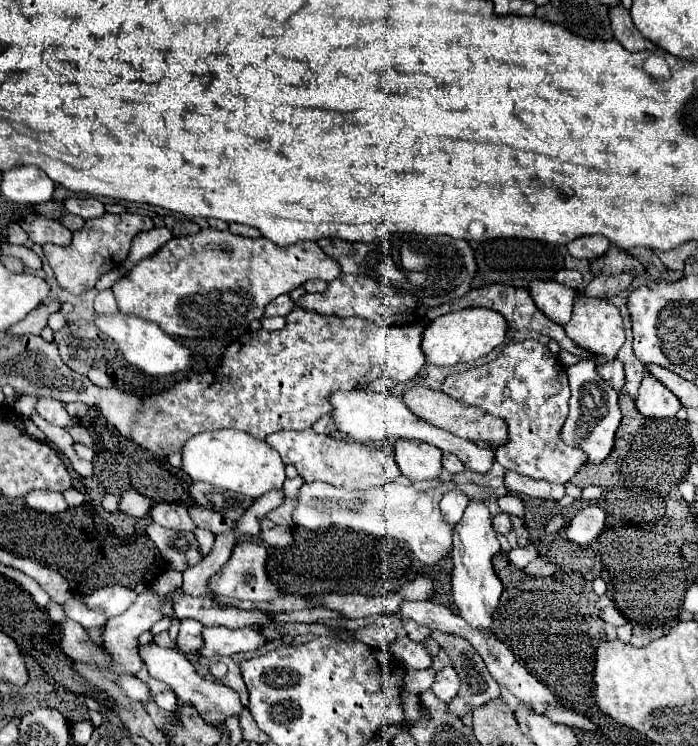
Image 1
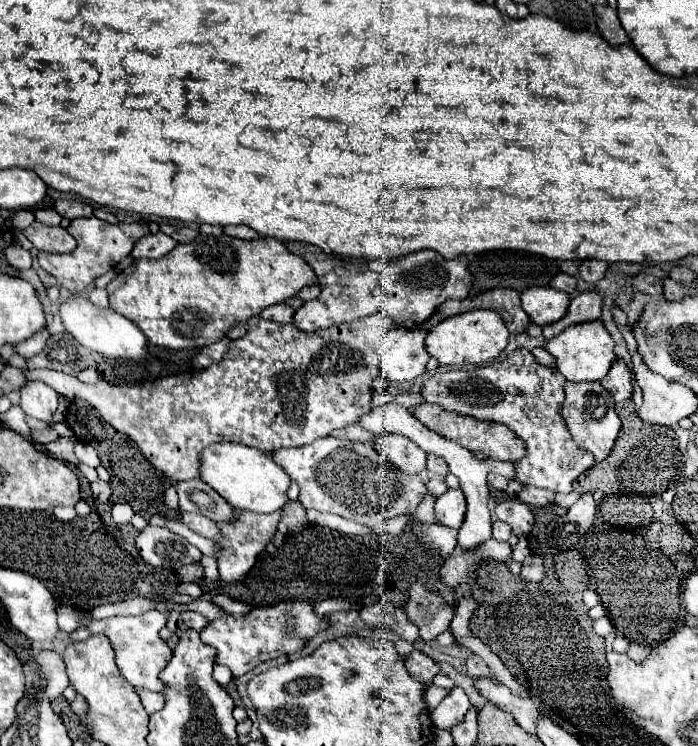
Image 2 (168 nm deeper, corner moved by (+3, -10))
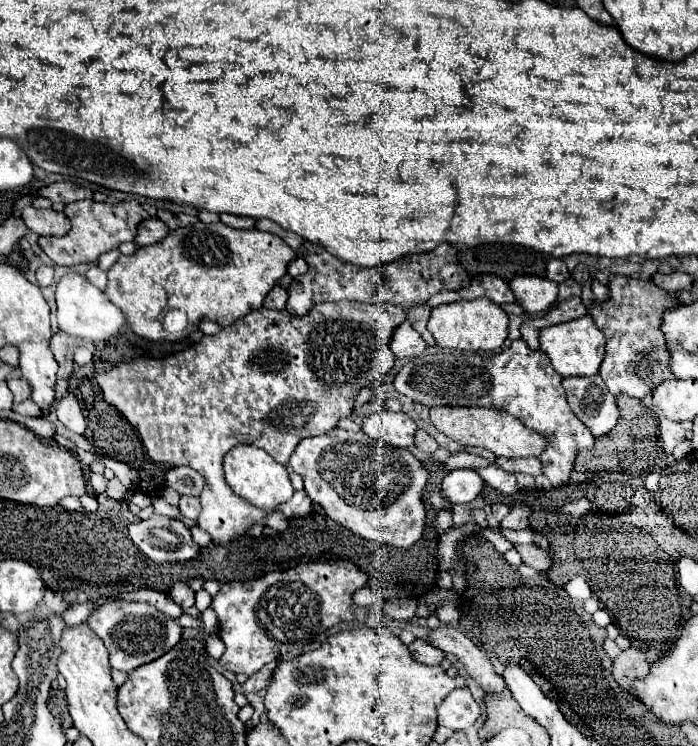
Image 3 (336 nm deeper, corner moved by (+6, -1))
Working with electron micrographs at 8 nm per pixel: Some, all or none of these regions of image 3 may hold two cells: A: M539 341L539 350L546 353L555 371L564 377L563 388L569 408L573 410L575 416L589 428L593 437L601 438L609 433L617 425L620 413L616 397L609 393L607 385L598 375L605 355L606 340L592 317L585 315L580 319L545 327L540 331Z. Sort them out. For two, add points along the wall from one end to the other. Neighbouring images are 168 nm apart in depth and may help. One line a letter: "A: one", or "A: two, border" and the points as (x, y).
A: two, border (597, 374), (567, 376), (564, 378)

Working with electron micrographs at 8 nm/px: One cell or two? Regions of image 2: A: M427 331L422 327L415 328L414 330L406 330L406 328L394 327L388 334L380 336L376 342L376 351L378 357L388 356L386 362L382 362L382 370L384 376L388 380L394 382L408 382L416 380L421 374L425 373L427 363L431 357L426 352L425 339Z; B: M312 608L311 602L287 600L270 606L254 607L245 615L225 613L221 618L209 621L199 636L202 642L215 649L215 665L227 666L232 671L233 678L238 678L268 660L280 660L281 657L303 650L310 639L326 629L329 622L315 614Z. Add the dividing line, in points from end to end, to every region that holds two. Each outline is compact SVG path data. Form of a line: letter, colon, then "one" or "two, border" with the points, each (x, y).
A: one
B: one

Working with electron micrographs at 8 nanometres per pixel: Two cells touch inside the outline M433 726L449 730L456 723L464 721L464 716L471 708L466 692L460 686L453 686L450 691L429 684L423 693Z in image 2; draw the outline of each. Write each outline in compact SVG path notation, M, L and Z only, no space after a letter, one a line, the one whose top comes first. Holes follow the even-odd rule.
M434 683L427 685L423 693L423 699L424 703L426 703L428 713L432 713L446 695L448 695L448 690L439 688L439 686L434 686Z
M453 686L448 695L440 701L436 709L429 713L433 726L449 730L456 723L464 721L464 716L471 708L466 692L460 686Z

